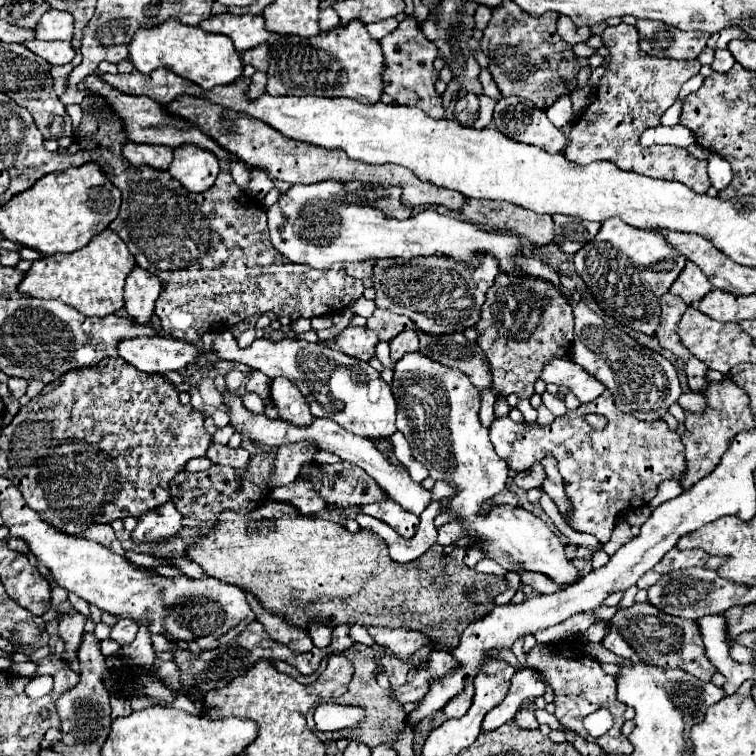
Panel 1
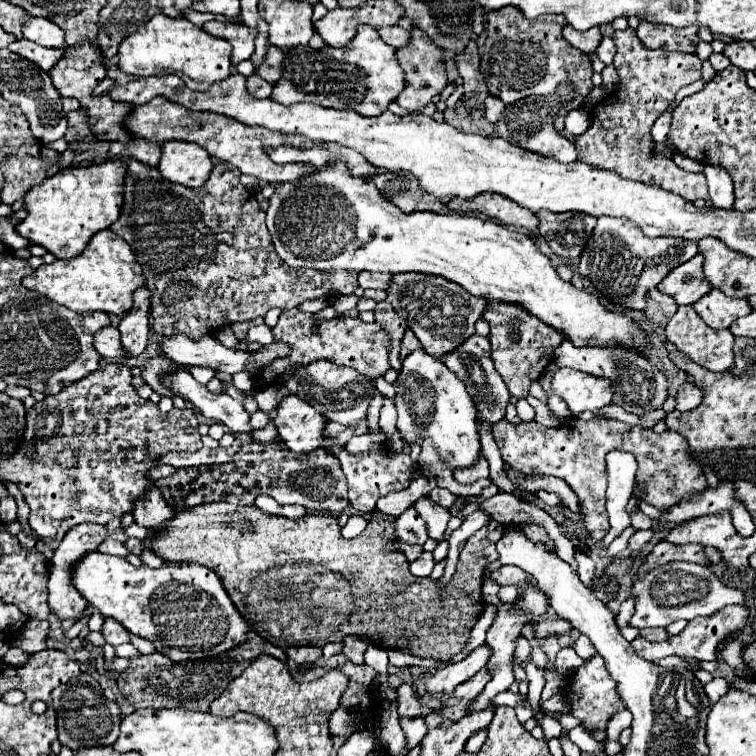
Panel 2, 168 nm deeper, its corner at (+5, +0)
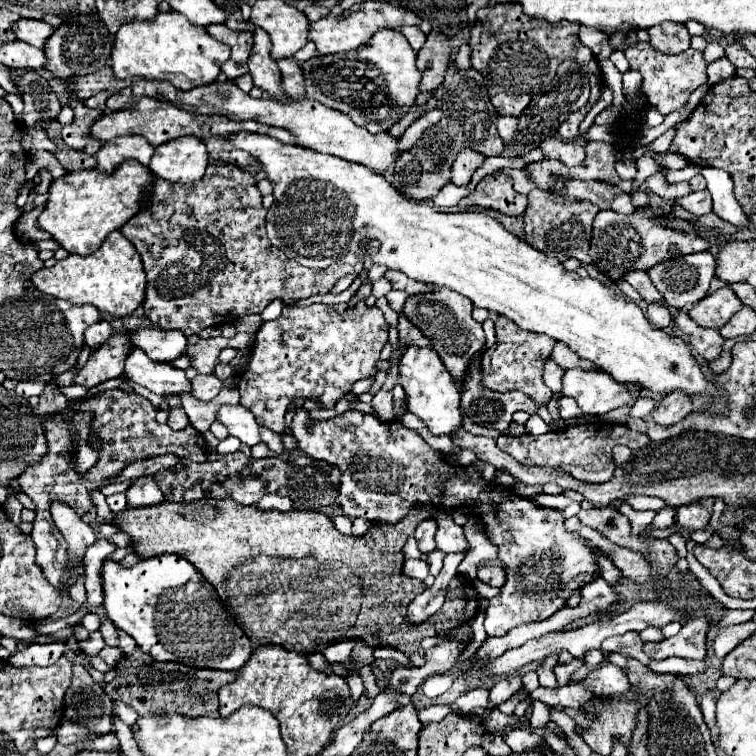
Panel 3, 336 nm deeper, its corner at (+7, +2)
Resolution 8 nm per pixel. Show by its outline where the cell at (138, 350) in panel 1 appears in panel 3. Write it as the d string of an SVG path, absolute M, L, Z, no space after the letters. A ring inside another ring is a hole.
M100 320L100 322L96 322L96 324L92 324L92 326L86 328L86 332L84 332L84 342L86 342L90 348L100 348L110 336L112 336L110 324L108 324L106 320Z

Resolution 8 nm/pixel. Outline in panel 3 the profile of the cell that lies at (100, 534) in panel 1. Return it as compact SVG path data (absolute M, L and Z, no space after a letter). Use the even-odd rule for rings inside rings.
M52 500L50 514L52 514L56 528L62 532L64 540L68 542L68 556L70 556L68 572L72 574L70 582L76 584L76 580L80 578L76 556L82 556L86 552L86 546L90 546L96 540L96 532L68 504L64 504L60 500Z

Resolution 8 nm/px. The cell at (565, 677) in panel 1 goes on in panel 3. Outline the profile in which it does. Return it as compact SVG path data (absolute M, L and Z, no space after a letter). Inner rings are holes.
M604 660L596 672L588 674L582 684L596 696L620 696L630 688L628 676L608 660Z

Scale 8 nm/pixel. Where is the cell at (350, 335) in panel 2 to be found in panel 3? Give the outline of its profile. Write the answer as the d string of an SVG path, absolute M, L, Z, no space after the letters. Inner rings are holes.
M360 300L360 302L358 302L358 304L354 304L354 306L350 306L350 308L348 308L348 310L344 310L342 314L338 314L332 306L326 306L326 304L300 306L300 308L296 308L296 306L284 306L282 314L280 314L276 320L272 320L272 322L264 322L264 324L262 324L262 328L256 332L254 346L252 346L252 348L250 348L250 352L248 352L248 364L246 364L246 368L242 370L242 374L240 374L240 378L238 378L240 406L248 408L248 410L256 416L256 422L258 422L260 426L270 428L270 430L272 430L272 432L276 432L276 434L286 434L288 430L286 430L286 424L284 424L284 416L286 416L288 406L290 406L294 400L298 400L298 398L302 398L302 400L312 398L312 400L316 400L316 402L324 404L322 408L334 408L334 406L338 404L338 400L340 400L344 394L348 394L348 392L352 390L354 382L364 380L364 378L370 378L370 376L374 376L374 374L376 374L376 362L380 360L380 350L382 350L382 346L386 344L386 340L388 340L388 324L386 324L386 320L384 320L382 310L380 310L380 308L376 308L376 306L368 306L364 300Z

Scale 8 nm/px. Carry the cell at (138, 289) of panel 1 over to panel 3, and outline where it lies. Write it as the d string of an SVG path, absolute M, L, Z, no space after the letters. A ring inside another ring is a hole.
M124 332L114 334L106 344L102 344L98 350L92 352L84 368L78 370L74 384L90 390L106 380L120 378L120 374L124 372L124 360L128 356L128 348L132 348L132 344L126 338L126 334Z

